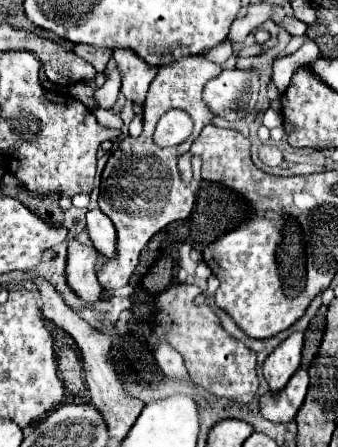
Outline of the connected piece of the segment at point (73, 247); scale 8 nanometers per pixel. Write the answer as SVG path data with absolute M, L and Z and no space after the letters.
M74 238L68 240L66 282L86 304L94 304L103 290L96 276L96 260L98 252L94 246L82 246Z

